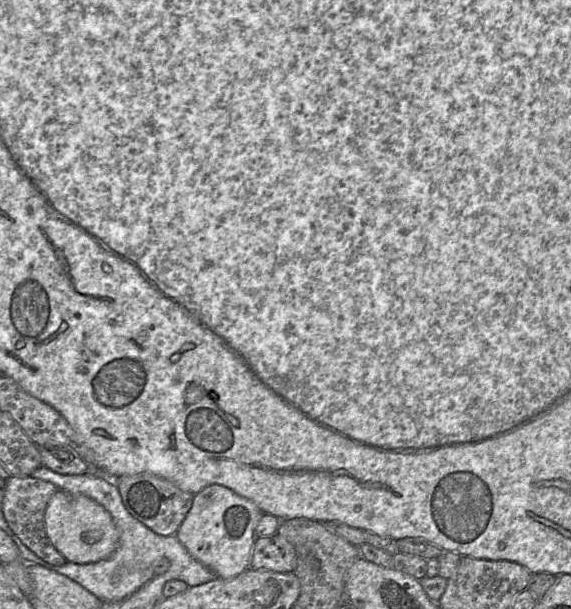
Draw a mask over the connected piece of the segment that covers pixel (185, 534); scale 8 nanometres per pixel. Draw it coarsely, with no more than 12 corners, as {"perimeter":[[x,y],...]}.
{"perimeter":[[223,485],[193,496],[175,535],[231,579],[250,568],[263,513]]}

